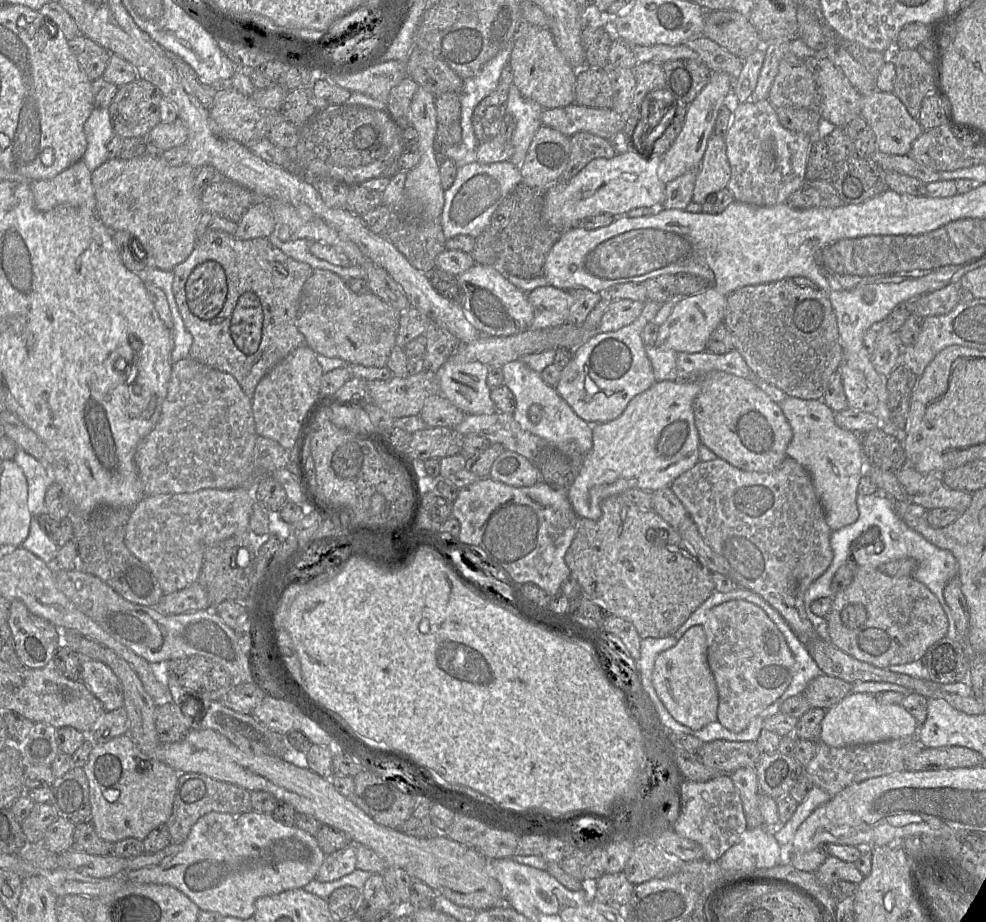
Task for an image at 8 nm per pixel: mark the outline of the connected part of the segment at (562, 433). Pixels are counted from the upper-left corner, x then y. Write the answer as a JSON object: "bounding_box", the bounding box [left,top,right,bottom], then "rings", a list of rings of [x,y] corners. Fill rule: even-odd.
{"bounding_box":[502,359,592,455],"rings":[[[520,359],[508,362],[502,366],[504,382],[516,399],[516,408],[512,414],[514,420],[522,429],[539,436],[551,444],[574,443],[582,455],[586,455],[592,448],[592,425],[582,420],[570,406],[559,396],[555,387],[546,384],[540,373],[530,369]],[[532,405],[542,408],[539,423],[529,420],[528,410]]]}

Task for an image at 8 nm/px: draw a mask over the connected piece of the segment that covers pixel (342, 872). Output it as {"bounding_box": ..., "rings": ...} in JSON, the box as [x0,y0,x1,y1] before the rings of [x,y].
{"bounding_box":[316,844,361,882],"rings":[[[351,844],[326,856],[316,875],[316,879],[321,882],[331,882],[349,875],[356,870],[356,845],[361,844]]]}

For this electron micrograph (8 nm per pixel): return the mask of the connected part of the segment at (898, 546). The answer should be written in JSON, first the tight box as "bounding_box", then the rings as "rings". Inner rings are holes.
{"bounding_box":[804,492,958,641],"rings":[[[881,492],[872,495],[858,493],[857,507],[859,517],[854,523],[832,531],[830,546],[833,552],[833,560],[828,569],[810,584],[804,596],[805,612],[813,625],[815,635],[829,641],[826,619],[815,615],[811,611],[810,606],[819,598],[832,597],[834,595],[831,589],[831,581],[836,571],[845,562],[853,560],[858,566],[878,568],[884,563],[910,557],[914,558],[918,563],[918,567],[912,577],[924,584],[937,597],[948,619],[946,637],[951,640],[957,640],[958,632],[955,620],[943,593],[947,583],[951,579],[958,577],[958,565],[954,555],[948,550],[933,545],[921,534],[909,528],[894,511],[892,499]]]}

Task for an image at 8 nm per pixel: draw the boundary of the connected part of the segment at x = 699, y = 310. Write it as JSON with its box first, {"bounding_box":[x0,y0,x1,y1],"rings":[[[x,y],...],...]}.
{"bounding_box":[656,289,726,353],"rings":[[[715,289],[681,297],[669,317],[661,325],[656,346],[675,352],[697,353],[706,350],[706,343],[714,329],[723,322],[726,296]]]}

